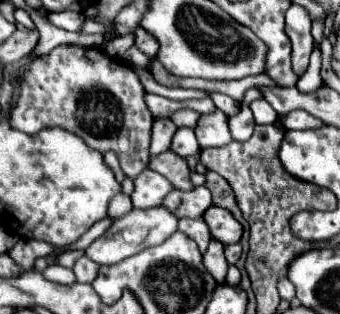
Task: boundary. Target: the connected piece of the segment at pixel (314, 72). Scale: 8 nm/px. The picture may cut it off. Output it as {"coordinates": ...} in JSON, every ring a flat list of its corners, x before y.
{"coordinates":[[315,44,313,54,311,54,311,64,307,68,307,72,297,80,297,88,301,92,315,92,317,88,321,88,323,80,321,80,321,50,319,44]]}

